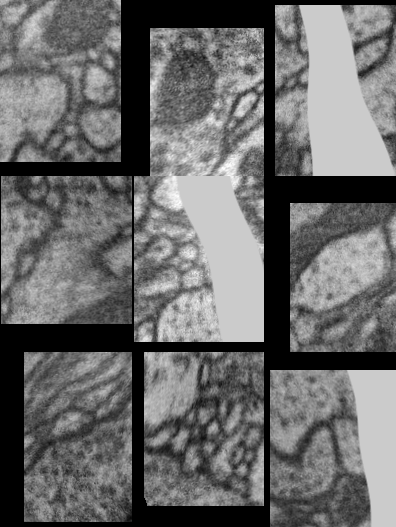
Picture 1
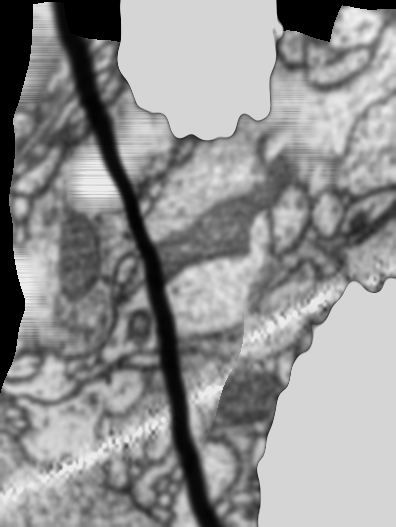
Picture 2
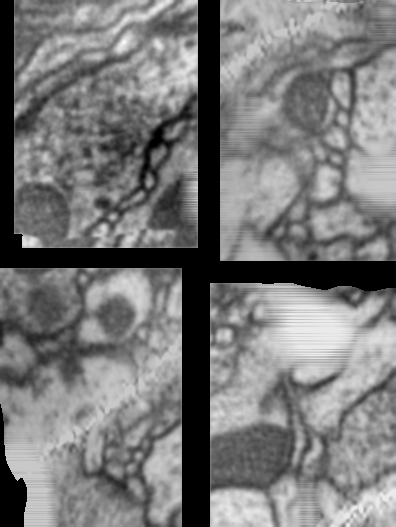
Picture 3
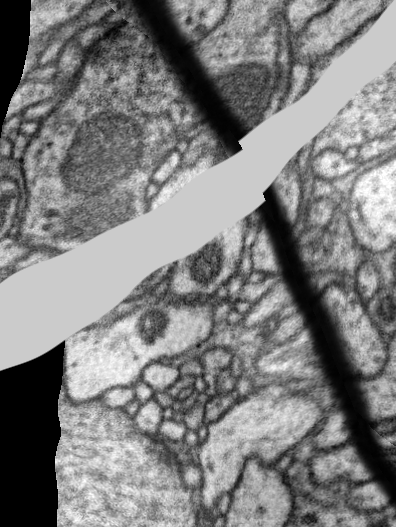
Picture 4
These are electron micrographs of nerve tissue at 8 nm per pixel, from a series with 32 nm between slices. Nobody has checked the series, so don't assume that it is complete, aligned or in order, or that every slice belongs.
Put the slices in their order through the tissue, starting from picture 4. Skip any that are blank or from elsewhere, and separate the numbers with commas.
4, 3, 2, 1

